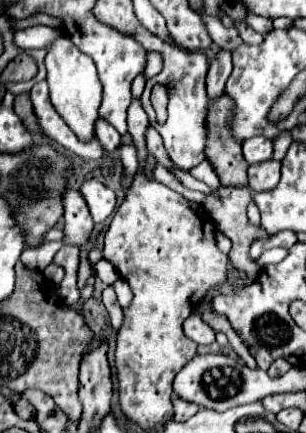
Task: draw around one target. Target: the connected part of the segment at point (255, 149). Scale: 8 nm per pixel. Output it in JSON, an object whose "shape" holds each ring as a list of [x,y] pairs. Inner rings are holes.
{"shape":[[[252,137],[242,143],[244,159],[248,163],[262,163],[266,159],[272,159],[272,141],[264,137]]]}

